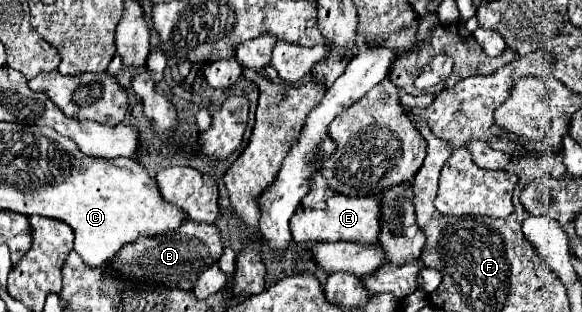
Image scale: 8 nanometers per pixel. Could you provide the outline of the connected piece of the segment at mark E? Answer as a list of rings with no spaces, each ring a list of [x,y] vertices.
[[[335,194],[327,198],[325,210],[305,208],[299,206],[291,218],[291,234],[297,244],[301,242],[361,242],[361,244],[375,244],[379,240],[379,214],[381,214],[381,202],[373,196],[369,198],[349,198]]]

